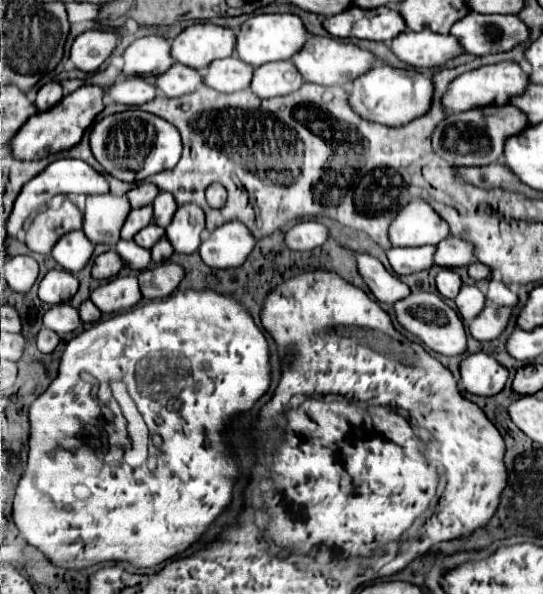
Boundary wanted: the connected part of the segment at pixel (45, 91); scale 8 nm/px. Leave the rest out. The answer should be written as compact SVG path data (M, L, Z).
M54 81L52 83L46 83L38 91L38 95L36 95L36 107L38 107L38 111L52 109L62 97L64 97L64 93L62 93L62 87L58 83L54 83Z

